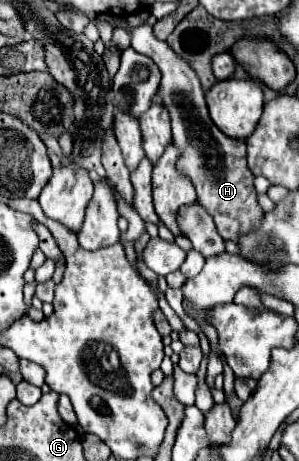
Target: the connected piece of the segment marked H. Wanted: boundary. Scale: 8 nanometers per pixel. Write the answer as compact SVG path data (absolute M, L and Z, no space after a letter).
M140 25L132 29L132 45L136 53L148 55L162 71L162 83L158 95L172 117L172 139L178 149L182 149L182 161L178 169L186 173L196 187L198 203L208 209L214 217L216 229L224 239L238 241L238 235L256 229L262 219L262 207L256 201L254 177L246 165L246 145L240 139L224 135L210 119L208 107L204 101L204 89L194 77L194 71L182 57L178 57L166 41L160 41L152 33L152 25Z

